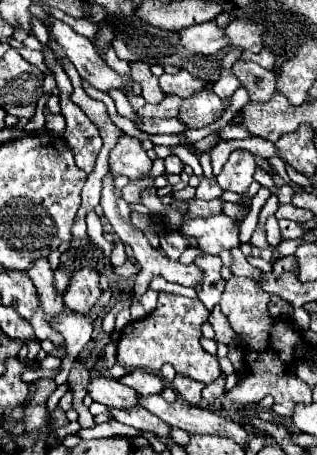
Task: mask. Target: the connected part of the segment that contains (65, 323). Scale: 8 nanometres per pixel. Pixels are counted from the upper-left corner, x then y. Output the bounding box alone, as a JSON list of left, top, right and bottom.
[52,311,94,385]

